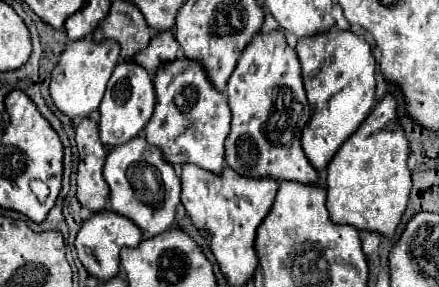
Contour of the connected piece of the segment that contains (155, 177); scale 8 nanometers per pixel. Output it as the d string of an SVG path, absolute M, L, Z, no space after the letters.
M142 136L132 138L128 146L116 146L116 150L110 150L104 164L104 180L110 186L112 212L132 220L140 230L144 230L146 238L174 226L174 214L180 202L180 178L174 166L168 166L168 162L160 158L156 146L148 144Z

